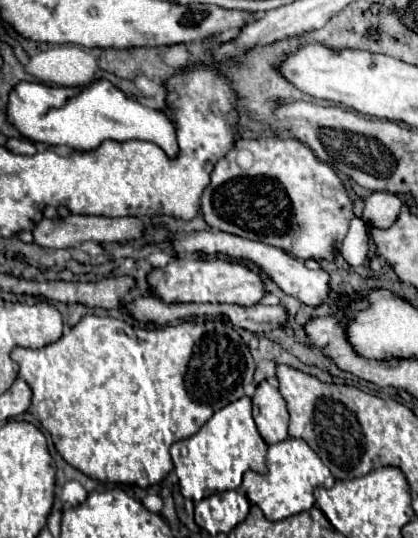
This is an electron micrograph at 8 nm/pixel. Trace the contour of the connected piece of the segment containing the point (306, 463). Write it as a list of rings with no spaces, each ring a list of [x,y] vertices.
[[[285,439],[281,443],[269,445],[267,451],[267,473],[259,475],[255,471],[247,471],[243,475],[241,489],[247,499],[255,503],[269,521],[281,521],[291,515],[309,511],[315,505],[313,491],[317,487],[333,487],[335,479],[331,471],[321,463],[319,455],[303,441],[303,439]]]

